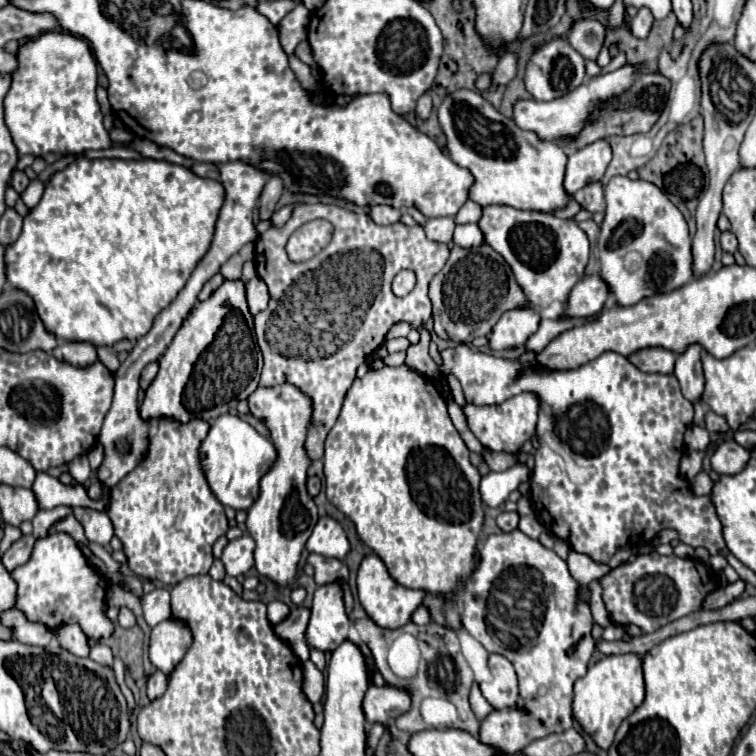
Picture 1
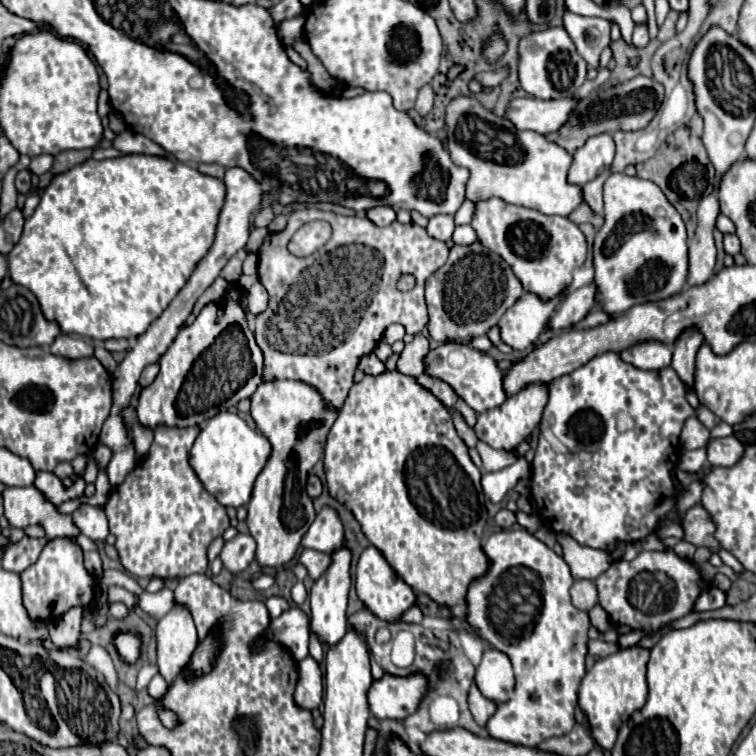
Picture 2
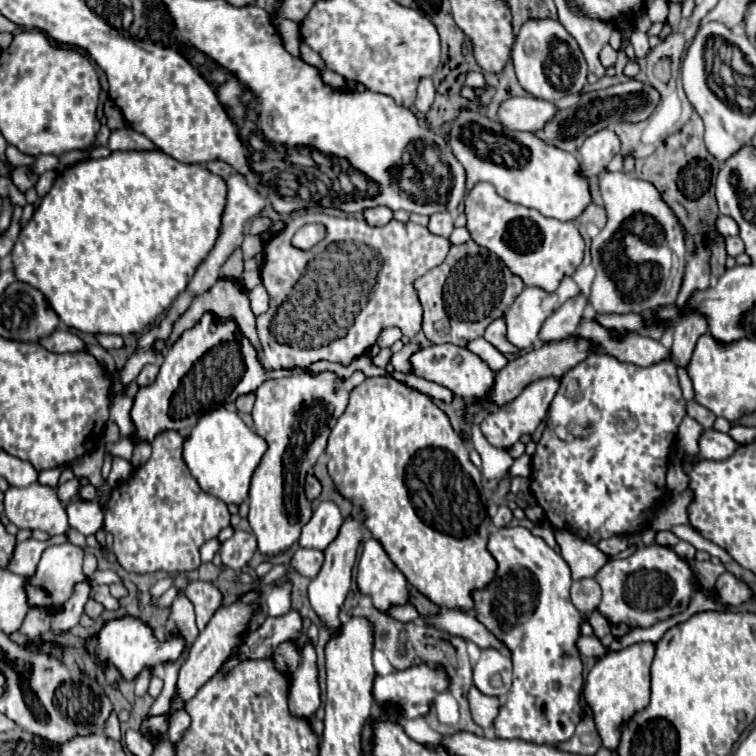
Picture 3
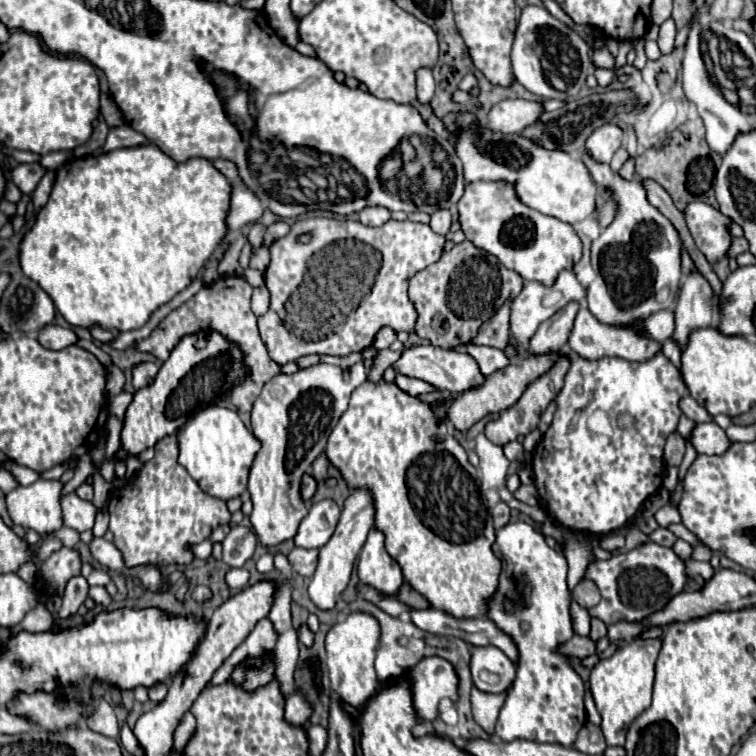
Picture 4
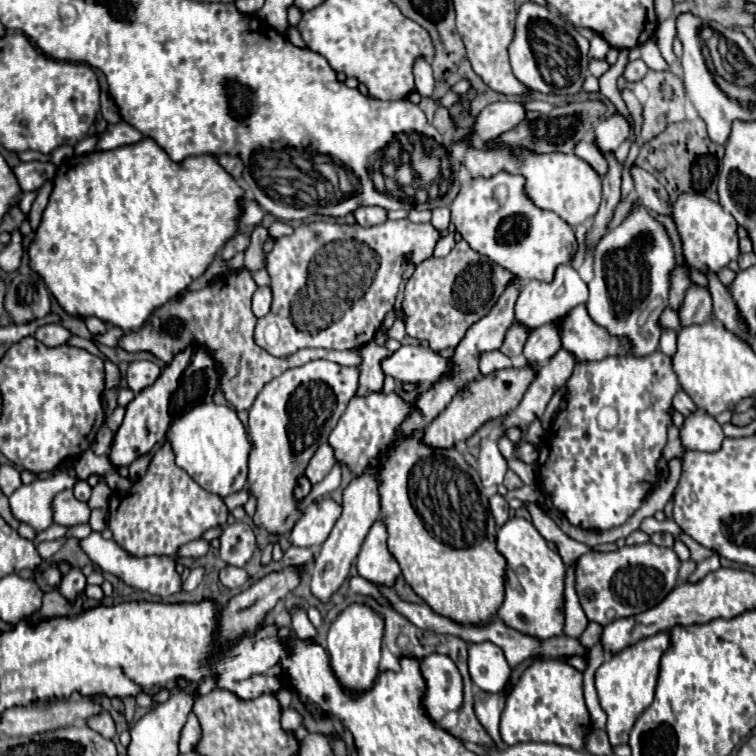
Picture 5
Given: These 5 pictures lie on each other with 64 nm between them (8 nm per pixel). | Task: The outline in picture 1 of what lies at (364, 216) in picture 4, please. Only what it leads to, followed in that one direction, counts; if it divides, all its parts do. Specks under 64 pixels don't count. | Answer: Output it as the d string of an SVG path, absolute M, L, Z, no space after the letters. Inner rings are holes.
M378 204L378 206L372 206L372 208L370 208L370 216L372 216L372 220L374 220L376 224L386 226L386 224L394 224L394 222L398 222L400 216L402 216L402 212L396 210L396 208L392 208L392 206Z

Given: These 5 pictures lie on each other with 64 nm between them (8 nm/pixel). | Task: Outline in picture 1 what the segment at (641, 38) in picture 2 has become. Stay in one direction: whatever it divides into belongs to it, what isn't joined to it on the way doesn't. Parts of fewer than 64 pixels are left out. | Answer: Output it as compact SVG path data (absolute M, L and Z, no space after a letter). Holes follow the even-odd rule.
M646 6L638 8L638 14L632 18L632 34L636 38L646 38L652 22L654 22L654 16L652 16L650 8L646 8Z

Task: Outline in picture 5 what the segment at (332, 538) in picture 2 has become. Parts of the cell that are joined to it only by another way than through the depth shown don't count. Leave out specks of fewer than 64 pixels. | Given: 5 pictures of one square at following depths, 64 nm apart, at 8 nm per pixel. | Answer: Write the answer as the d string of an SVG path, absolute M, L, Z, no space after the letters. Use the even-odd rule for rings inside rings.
M322 498L318 502L312 502L304 510L302 518L296 522L290 534L290 542L294 546L318 548L326 542L338 518L340 518L340 504L336 504L334 500Z

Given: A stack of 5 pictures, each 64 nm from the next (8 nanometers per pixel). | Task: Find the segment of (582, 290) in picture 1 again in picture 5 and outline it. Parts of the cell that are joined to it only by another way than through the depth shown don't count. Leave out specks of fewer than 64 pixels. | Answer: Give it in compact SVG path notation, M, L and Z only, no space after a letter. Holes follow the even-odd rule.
M554 320L550 324L544 324L536 328L526 344L524 344L524 356L528 358L528 364L544 364L548 362L558 350L562 348L560 344L560 320Z

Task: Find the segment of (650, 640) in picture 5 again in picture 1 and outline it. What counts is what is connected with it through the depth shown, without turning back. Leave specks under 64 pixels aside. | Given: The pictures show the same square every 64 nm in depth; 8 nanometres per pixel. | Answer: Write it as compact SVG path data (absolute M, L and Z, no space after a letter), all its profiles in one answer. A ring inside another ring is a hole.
M636 654L606 656L588 668L588 674L574 684L572 714L578 720L580 728L592 736L598 748L608 750L620 722L630 716L644 700L644 676L642 660Z

